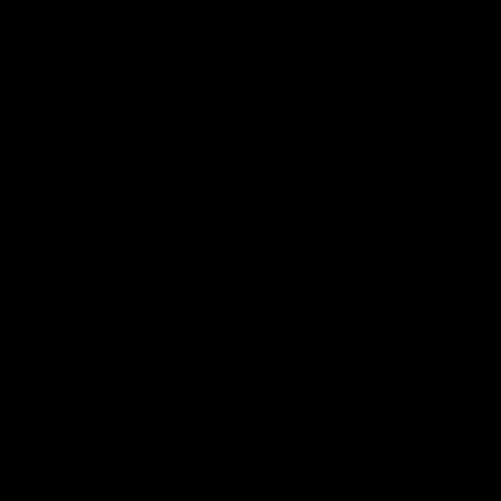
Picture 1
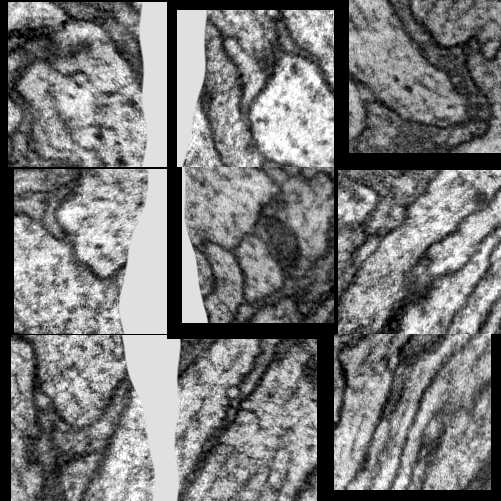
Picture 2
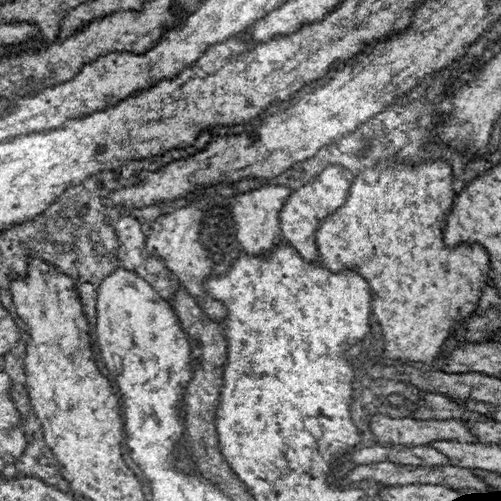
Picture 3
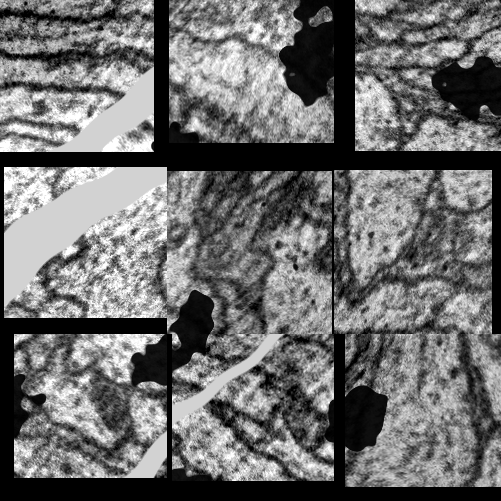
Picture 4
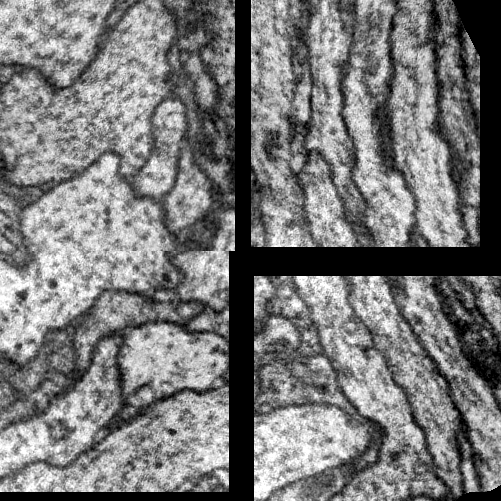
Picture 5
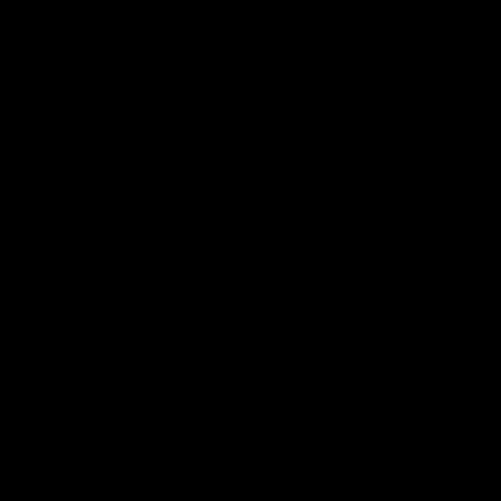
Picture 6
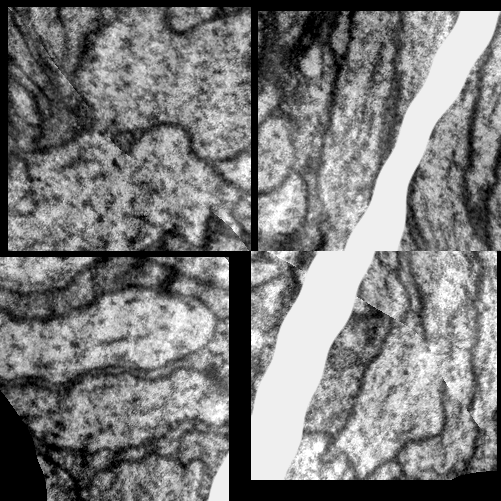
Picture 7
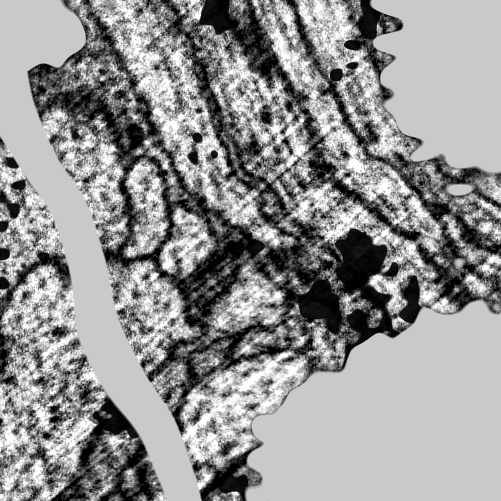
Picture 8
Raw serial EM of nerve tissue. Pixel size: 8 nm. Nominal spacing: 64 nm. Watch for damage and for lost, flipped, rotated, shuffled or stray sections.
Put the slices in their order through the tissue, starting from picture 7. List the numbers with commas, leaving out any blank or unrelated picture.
7, 3, 8, 2, 5, 4

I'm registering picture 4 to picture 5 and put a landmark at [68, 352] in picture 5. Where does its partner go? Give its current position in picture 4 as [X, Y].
[234, 272]

